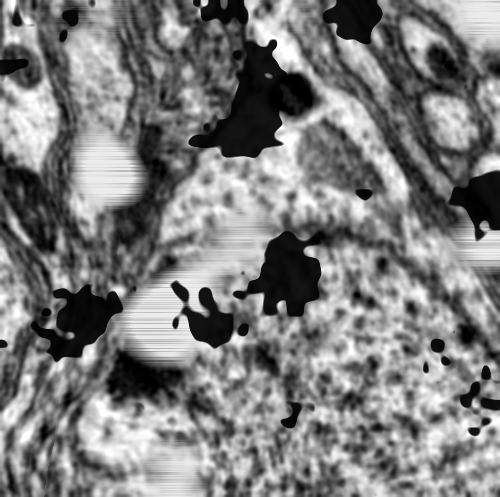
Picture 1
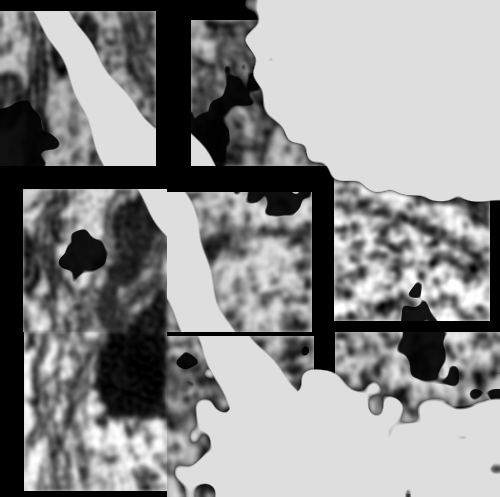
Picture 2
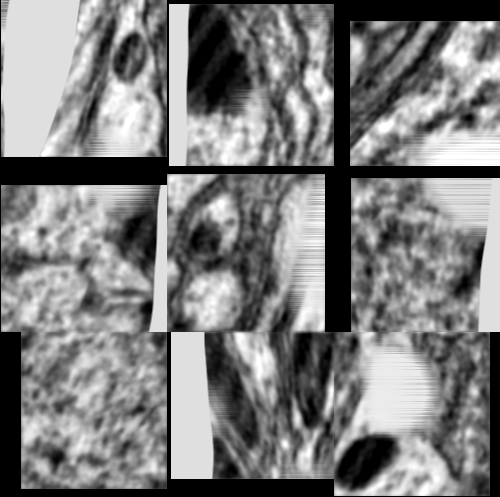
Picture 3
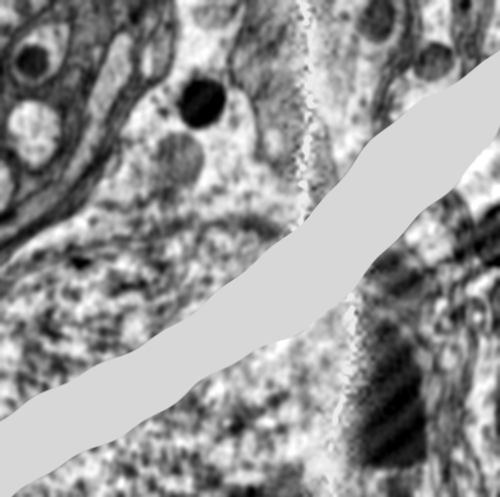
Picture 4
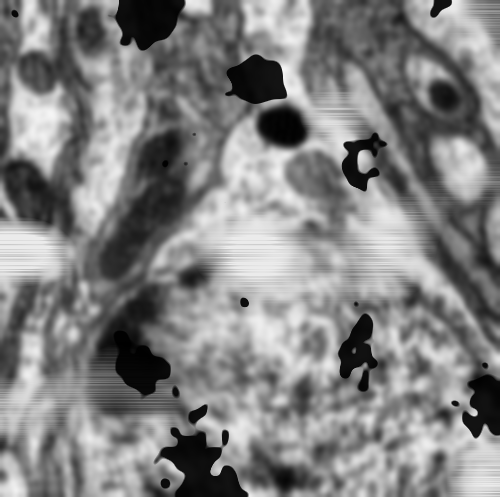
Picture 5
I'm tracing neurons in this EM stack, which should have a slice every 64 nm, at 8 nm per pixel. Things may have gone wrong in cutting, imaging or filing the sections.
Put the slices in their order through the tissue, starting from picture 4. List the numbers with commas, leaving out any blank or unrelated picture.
4, 5, 2, 3, 1

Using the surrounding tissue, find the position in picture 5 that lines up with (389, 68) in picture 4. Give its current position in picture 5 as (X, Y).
(79, 87)

